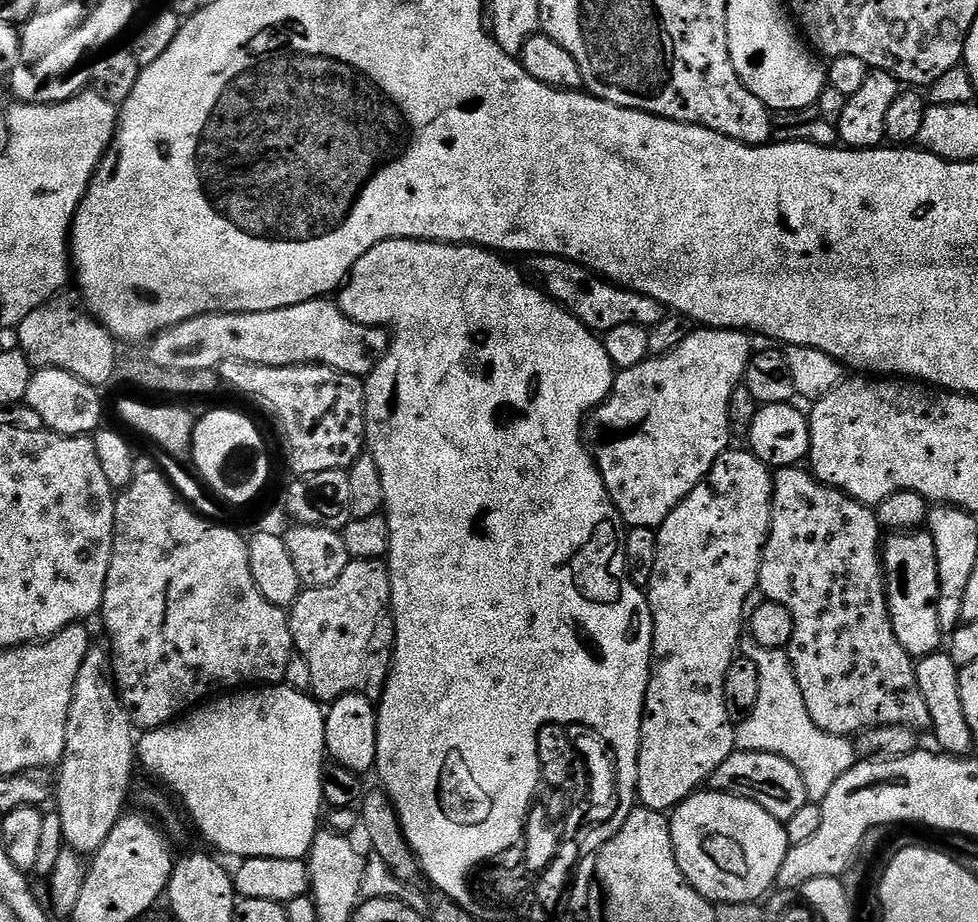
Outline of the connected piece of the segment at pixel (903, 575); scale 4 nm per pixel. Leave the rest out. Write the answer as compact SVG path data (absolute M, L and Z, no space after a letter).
M907 530L889 537L882 544L882 563L886 569L888 609L894 632L898 642L912 657L929 656L942 648L938 622L938 558L934 538L926 530Z

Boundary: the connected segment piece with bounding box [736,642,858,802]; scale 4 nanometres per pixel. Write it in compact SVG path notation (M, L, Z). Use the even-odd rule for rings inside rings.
M745 643L743 655L749 656L758 666L758 702L736 724L736 747L741 752L770 752L789 760L802 774L806 782L808 799L819 802L830 794L834 782L858 763L858 748L849 737L835 736L822 730L810 718L806 702L802 702L802 690L798 690L798 678L794 678L792 663L787 651L778 648Z

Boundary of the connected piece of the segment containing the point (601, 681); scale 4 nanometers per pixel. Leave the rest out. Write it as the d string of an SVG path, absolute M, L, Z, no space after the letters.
M383 240L382 243L374 245L356 263L354 271L349 275L342 288L342 293L344 292L346 299L363 300L366 303L365 316L363 316L365 319L373 319L372 316L380 310L379 327L391 330L394 333L394 341L391 343L386 358L381 360L372 371L371 376L367 377L364 389L364 401L366 402L364 419L367 421L366 448L378 462L378 470L382 474L383 511L387 515L388 525L390 526L390 546L388 547L386 563L390 586L392 587L392 617L396 623L396 650L392 653L392 670L388 674L388 683L385 684L384 691L378 700L378 715L376 718L378 722L378 746L376 747L375 771L380 772L382 782L380 784L396 808L397 817L401 822L401 830L404 832L405 840L419 863L419 871L432 879L432 884L438 891L444 892L440 894L453 900L460 900L465 890L470 887L462 879L464 872L474 872L474 870L479 869L478 866L483 860L495 861L498 854L512 850L512 847L519 842L520 835L524 832L524 823L528 820L528 811L531 810L532 803L537 799L533 793L533 784L535 783L535 774L540 768L538 766L538 754L540 753L538 742L540 741L541 728L553 725L555 722L586 722L587 727L605 731L606 735L612 737L612 740L617 743L617 749L620 752L620 777L622 777L624 800L629 806L637 803L636 779L638 778L640 731L642 730L644 699L648 689L648 680L652 676L652 611L648 605L645 589L637 584L630 575L628 556L624 552L624 537L626 535L624 519L620 516L620 511L612 504L600 468L596 465L593 453L586 443L586 417L593 410L599 408L607 400L608 395L612 393L612 385L618 375L617 369L613 365L612 355L608 353L608 347L597 333L586 327L560 301L552 299L543 287L537 286L535 283L533 283L534 285L527 284L524 281L523 274L514 265L507 264L504 260L507 259L503 255L470 244L437 244L434 240Z

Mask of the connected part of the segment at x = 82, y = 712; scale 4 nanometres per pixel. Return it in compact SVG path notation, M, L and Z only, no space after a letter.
M96 646L89 647L86 658L82 662L82 666L78 670L78 678L74 682L74 698L70 706L70 714L68 715L68 725L66 726L66 742L64 743L64 756L60 759L58 765L58 773L60 777L55 777L54 780L54 808L60 814L60 821L62 822L62 834L64 835L64 843L67 847L73 848L74 851L81 854L94 854L102 846L102 842L106 842L106 838L110 834L110 830L114 830L114 826L120 821L121 816L125 815L126 808L124 803L128 800L128 786L132 782L132 767L137 767L138 764L138 744L134 739L132 740L132 732L134 733L134 721L128 715L128 710L125 708L122 701L120 701L120 693L116 690L113 677L110 675L110 652L107 647Z

